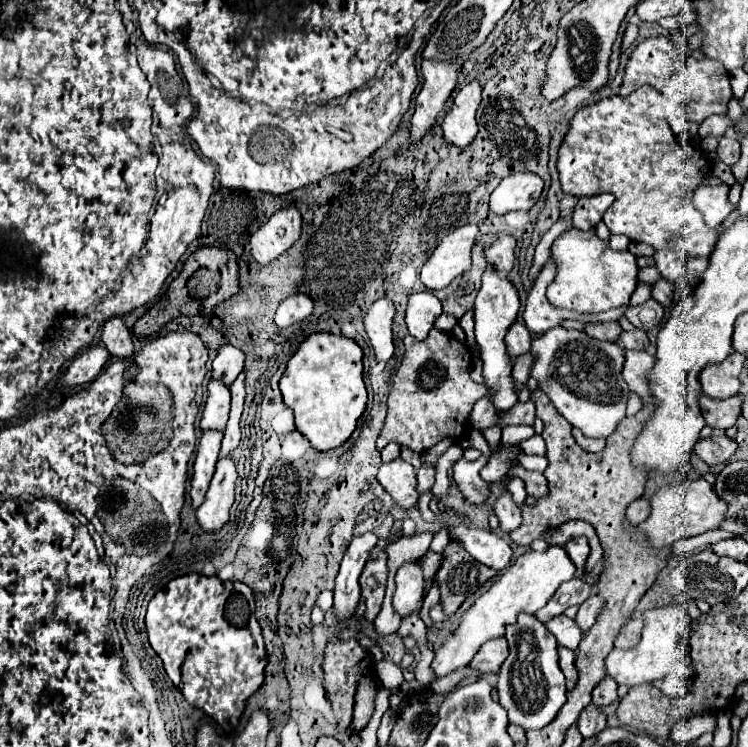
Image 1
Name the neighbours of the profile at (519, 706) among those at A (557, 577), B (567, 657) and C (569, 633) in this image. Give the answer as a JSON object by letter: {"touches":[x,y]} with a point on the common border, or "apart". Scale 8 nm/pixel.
{"A":{"touches":[516,620]},"B":{"touches":[561,670]},"C":{"touches":[552,634]}}

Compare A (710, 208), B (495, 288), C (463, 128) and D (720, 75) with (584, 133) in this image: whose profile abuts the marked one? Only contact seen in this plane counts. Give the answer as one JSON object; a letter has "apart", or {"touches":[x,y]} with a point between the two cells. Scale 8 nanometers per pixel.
{"A":{"touches":[697,208]},"B":"apart","C":"apart","D":{"touches":[664,102]}}

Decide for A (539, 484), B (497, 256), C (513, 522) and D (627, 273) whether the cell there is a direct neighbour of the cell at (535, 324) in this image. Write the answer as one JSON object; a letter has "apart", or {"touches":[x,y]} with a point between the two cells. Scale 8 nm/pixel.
{"A":"apart","B":"apart","C":"apart","D":{"touches":[552,303]}}

